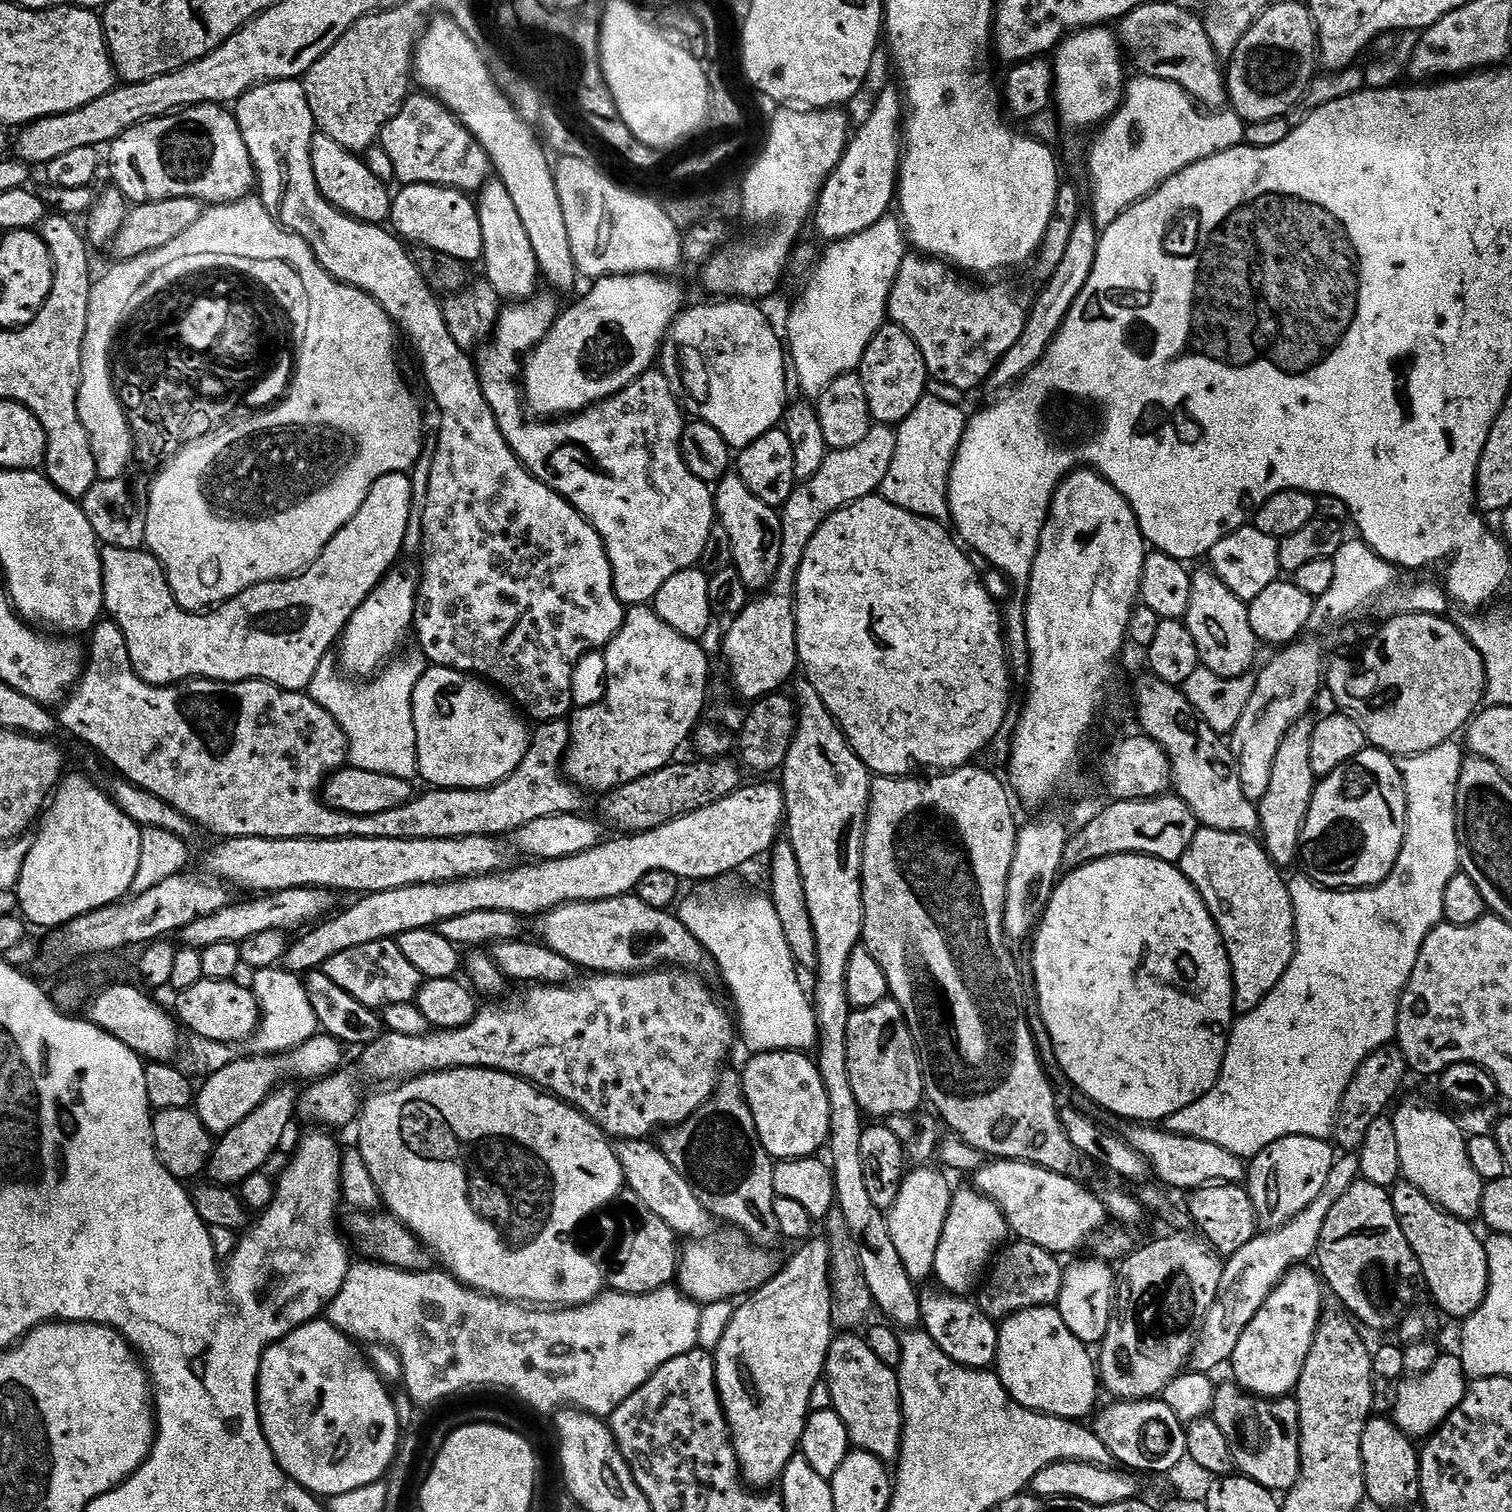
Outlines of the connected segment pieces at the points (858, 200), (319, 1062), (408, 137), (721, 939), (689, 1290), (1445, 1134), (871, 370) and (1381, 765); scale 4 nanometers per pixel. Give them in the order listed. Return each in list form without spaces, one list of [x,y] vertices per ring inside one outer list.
[[[888,88],[876,100],[868,121],[860,129],[851,133],[848,148],[844,151],[844,157],[838,162],[838,166],[828,175],[824,188],[820,191],[820,198],[816,201],[814,224],[828,242],[848,240],[854,234],[862,234],[874,222],[878,222],[884,216],[889,215],[891,206],[898,196],[898,181],[900,178],[900,161],[902,159],[902,121],[906,116],[906,108],[902,103],[899,91]]]
[[[317,1034],[292,1052],[279,1052],[277,1056],[248,1054],[245,1060],[233,1059],[230,1066],[211,1073],[201,1088],[199,1085],[194,1096],[194,1110],[198,1118],[202,1118],[202,1126],[206,1126],[213,1137],[225,1136],[227,1132],[234,1130],[234,1126],[238,1126],[238,1122],[242,1122],[242,1118],[254,1114],[254,1110],[262,1106],[264,1099],[285,1082],[315,1082],[333,1075],[343,1065],[340,1063],[344,1060],[344,1052],[345,1045],[339,1040],[327,1034]]]
[[[431,94],[409,95],[398,114],[380,131],[379,147],[390,154],[401,185],[437,184],[469,194],[479,193],[493,175],[491,157],[468,128],[445,104]]]
[[[716,886],[709,888],[712,888],[709,892],[685,895],[679,901],[678,915],[694,938],[698,938],[711,961],[713,958],[720,967],[724,982],[736,999],[742,1044],[744,1040],[752,1054],[807,1053],[815,1049],[818,1026],[814,1000],[800,981],[801,973],[790,954],[786,933],[782,931],[778,910],[774,910],[771,899],[756,892],[719,892]]]
[[[715,1239],[688,1242],[683,1245],[678,1269],[678,1284],[684,1295],[691,1296],[701,1305],[719,1300],[747,1297],[772,1279],[774,1267],[767,1251],[751,1243],[743,1242],[736,1249],[728,1244],[715,1244]]]
[[[1404,1104],[1391,1113],[1398,1138],[1398,1154],[1402,1157],[1401,1177],[1413,1184],[1430,1202],[1459,1220],[1472,1222],[1480,1216],[1485,1180],[1470,1166],[1468,1136],[1450,1117],[1436,1108],[1419,1108]]]
[[[891,322],[885,323],[874,334],[860,363],[858,375],[866,386],[870,414],[877,424],[900,425],[929,391],[930,377],[922,350],[918,350],[914,338],[910,338],[905,328]]]
[[[1369,746],[1317,783],[1298,860],[1306,875],[1324,888],[1375,888],[1394,870],[1407,829],[1406,786],[1396,760]]]

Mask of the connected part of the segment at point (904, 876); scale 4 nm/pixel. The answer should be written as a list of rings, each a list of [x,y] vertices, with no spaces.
[[[965,766],[932,774],[929,780],[915,780],[915,775],[876,776],[872,781],[872,798],[868,801],[868,822],[864,825],[864,869],[862,870],[862,898],[864,899],[864,935],[863,947],[878,958],[878,966],[886,974],[891,999],[898,1002],[904,1011],[906,1022],[916,1039],[920,1050],[920,1059],[924,1065],[924,1095],[927,1103],[936,1107],[935,1115],[945,1120],[957,1137],[974,1150],[983,1152],[985,1157],[998,1160],[1025,1160],[1027,1164],[1037,1164],[1054,1174],[1062,1174],[1071,1180],[1088,1182],[1098,1165],[1077,1150],[1074,1142],[1066,1134],[1060,1121],[1060,1108],[1056,1104],[1056,1092],[1040,1065],[1041,1053],[1036,1046],[1033,1025],[1028,1025],[1028,1016],[1024,1013],[1024,980],[1020,977],[1020,968],[1012,957],[1010,941],[1004,934],[1004,911],[1008,879],[1014,866],[1018,823],[1012,813],[1010,788],[988,768]]]

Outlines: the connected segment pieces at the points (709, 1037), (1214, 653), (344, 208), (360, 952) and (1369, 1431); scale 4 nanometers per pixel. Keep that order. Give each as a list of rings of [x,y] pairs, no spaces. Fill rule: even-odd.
[[[673,967],[671,970],[653,970],[650,972],[637,972],[627,976],[614,976],[611,974],[592,974],[587,977],[581,988],[572,984],[537,984],[523,989],[524,996],[512,996],[501,1004],[488,1004],[477,1007],[476,1017],[470,1023],[461,1028],[445,1028],[433,1031],[426,1036],[410,1036],[407,1034],[394,1034],[385,1031],[384,1035],[374,1043],[363,1049],[364,1057],[360,1064],[364,1072],[372,1080],[396,1080],[392,1082],[403,1082],[405,1080],[417,1080],[419,1076],[427,1076],[430,1072],[448,1072],[452,1068],[493,1068],[496,1072],[505,1072],[511,1076],[520,1076],[528,1080],[538,1088],[552,1093],[553,1096],[564,1101],[566,1104],[577,1108],[584,1116],[588,1116],[609,1137],[617,1141],[643,1140],[651,1137],[651,1132],[659,1133],[661,1130],[675,1128],[679,1125],[689,1123],[692,1115],[716,1094],[717,1087],[722,1075],[720,1063],[728,1056],[732,1043],[737,1043],[738,1032],[734,1027],[734,1016],[731,1011],[720,1005],[718,997],[712,993],[712,988],[706,981],[692,970]]]
[[[1192,572],[1192,590],[1186,623],[1190,638],[1194,638],[1194,646],[1198,646],[1203,667],[1228,680],[1235,676],[1247,676],[1253,671],[1252,663],[1256,660],[1258,641],[1250,626],[1248,604],[1236,597],[1215,572]]]
[[[317,134],[312,138],[312,165],[318,190],[340,212],[353,216],[363,224],[383,225],[392,215],[393,193],[370,170],[367,159],[349,148],[343,148],[334,138]]]
[[[379,940],[366,942],[366,946],[354,946],[354,950],[342,950],[335,958],[330,958],[322,969],[337,986],[342,986],[346,994],[358,998],[362,1006],[383,1010],[386,1006],[415,1001],[422,987],[422,977],[410,963],[406,954],[402,954],[396,940]]]
[[[1379,1414],[1373,1415],[1368,1421],[1368,1425],[1362,1430],[1362,1462],[1364,1463],[1364,1491],[1369,1501],[1373,1500],[1380,1508],[1404,1508],[1407,1504],[1417,1503],[1420,1500],[1420,1452],[1415,1448],[1413,1437],[1407,1436],[1405,1432],[1396,1425],[1395,1419]]]

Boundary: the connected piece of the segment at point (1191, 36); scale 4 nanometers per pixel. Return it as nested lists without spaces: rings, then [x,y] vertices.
[[[1150,2],[1119,21],[1118,39],[1127,59],[1136,63],[1137,73],[1182,86],[1197,104],[1208,110],[1220,110],[1229,103],[1225,69],[1197,13],[1195,16],[1187,12],[1180,4]]]

